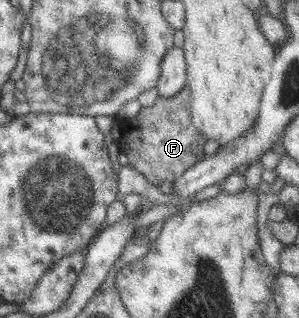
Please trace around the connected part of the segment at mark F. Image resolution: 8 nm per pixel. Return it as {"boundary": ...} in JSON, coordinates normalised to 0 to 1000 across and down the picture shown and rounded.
{"boundary":[[[629,274],[572,308],[528,305],[505,336],[475,336],[452,371],[398,377],[405,428],[391,443],[401,478],[428,494],[428,519],[455,528],[515,585],[535,569],[582,572],[612,541],[682,497],[679,459],[696,443],[639,381],[635,314],[642,289]]]}

